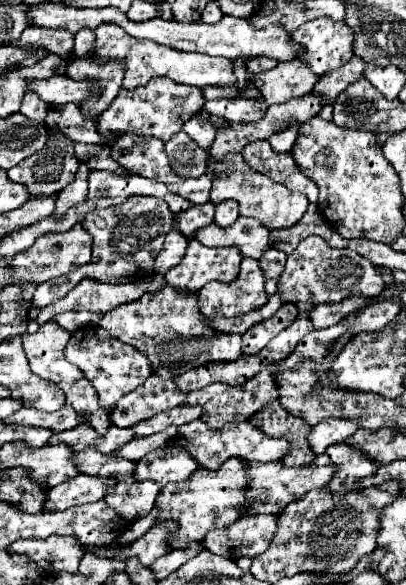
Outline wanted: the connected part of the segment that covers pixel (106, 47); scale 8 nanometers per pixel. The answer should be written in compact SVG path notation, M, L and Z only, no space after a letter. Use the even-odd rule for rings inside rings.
M101 23L101 27L95 29L93 59L101 61L101 63L125 61L123 89L135 89L135 87L147 85L149 79L153 79L153 77L169 77L175 83L193 85L199 89L205 85L235 85L235 75L231 71L229 59L209 57L209 55L201 55L201 53L185 53L185 51L177 51L173 47L149 43L147 39L133 39L115 23Z

